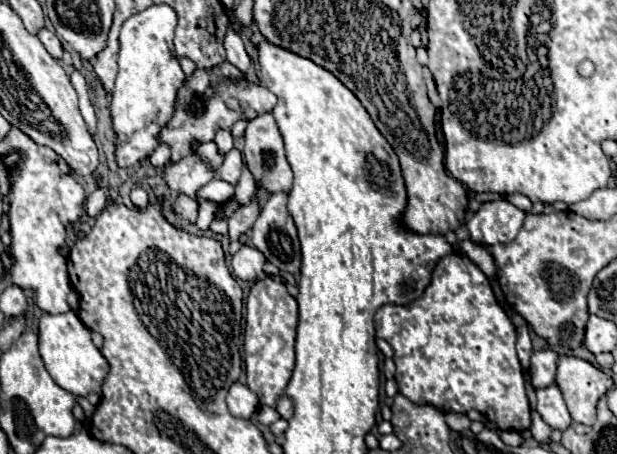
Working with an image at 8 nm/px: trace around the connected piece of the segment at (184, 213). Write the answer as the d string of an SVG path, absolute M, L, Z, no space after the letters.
M179 195L175 201L175 211L185 219L185 223L195 223L199 199L191 199L187 195Z

